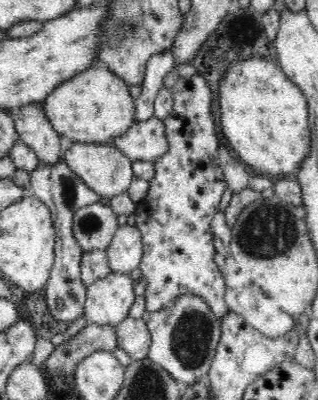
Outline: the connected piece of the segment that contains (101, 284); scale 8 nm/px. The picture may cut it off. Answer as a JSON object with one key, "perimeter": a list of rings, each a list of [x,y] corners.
{"perimeter":[[[110,272],[87,285],[83,317],[100,326],[122,322],[135,300],[133,281],[129,274]]]}

